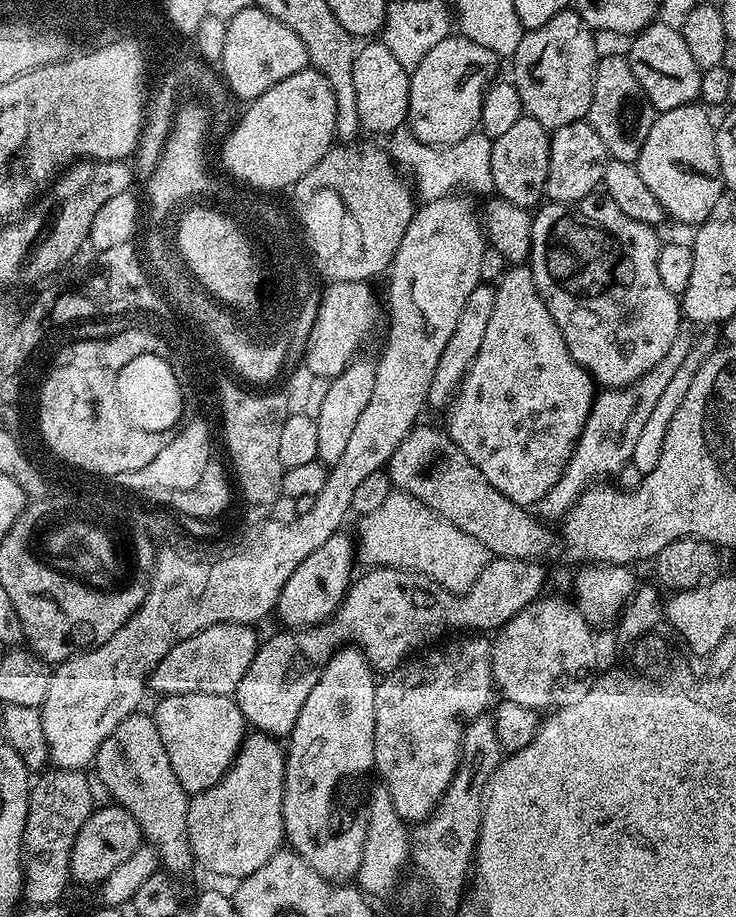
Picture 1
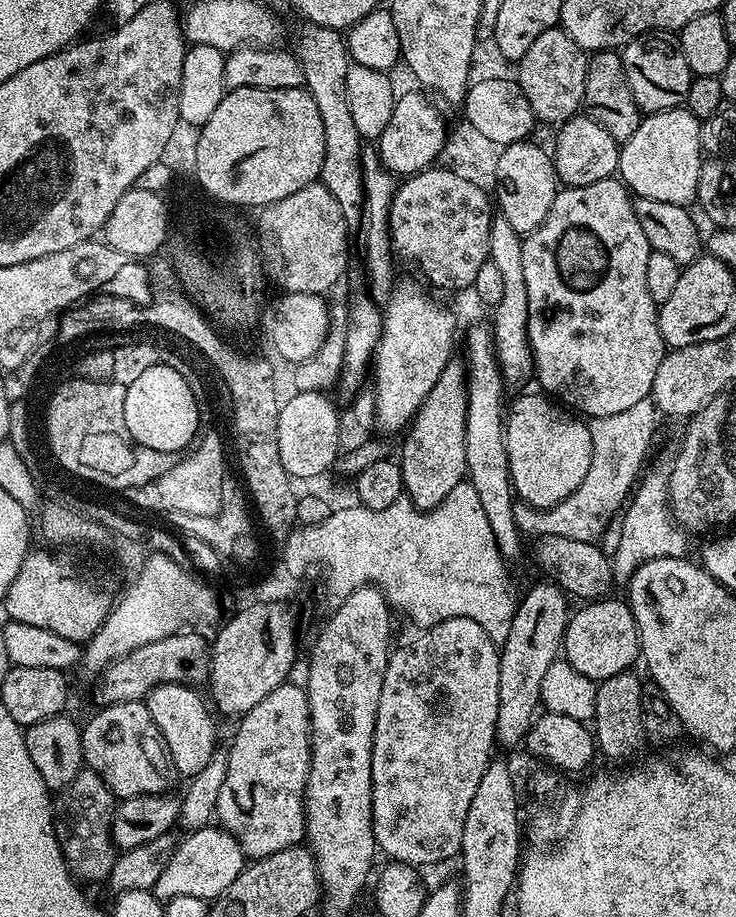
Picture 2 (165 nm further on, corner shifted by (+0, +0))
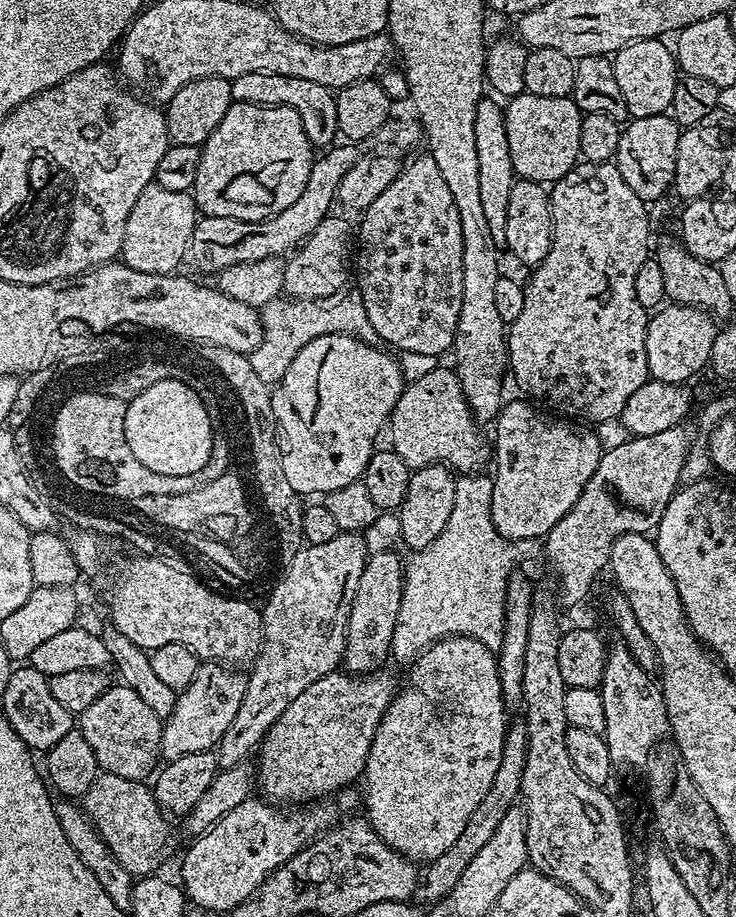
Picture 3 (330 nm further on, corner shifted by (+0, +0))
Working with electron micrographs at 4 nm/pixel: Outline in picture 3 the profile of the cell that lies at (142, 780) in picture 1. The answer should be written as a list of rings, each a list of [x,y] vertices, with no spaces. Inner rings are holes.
[[[120,682],[117,685],[117,688],[116,685],[109,686],[98,702],[90,702],[90,706],[79,713],[78,730],[86,742],[90,742],[90,750],[94,750],[97,769],[118,774],[118,778],[144,780],[147,772],[151,773],[157,767],[162,717],[154,714],[154,710],[150,710],[127,684]]]

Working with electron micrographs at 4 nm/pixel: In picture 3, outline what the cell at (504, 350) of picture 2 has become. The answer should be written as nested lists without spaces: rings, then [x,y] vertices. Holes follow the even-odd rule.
[[[481,98],[478,110],[474,110],[474,146],[478,153],[478,183],[480,184],[482,206],[490,225],[490,234],[494,234],[497,246],[504,244],[506,213],[510,207],[510,190],[517,182],[514,163],[511,161],[509,139],[504,125],[505,109],[495,99]]]

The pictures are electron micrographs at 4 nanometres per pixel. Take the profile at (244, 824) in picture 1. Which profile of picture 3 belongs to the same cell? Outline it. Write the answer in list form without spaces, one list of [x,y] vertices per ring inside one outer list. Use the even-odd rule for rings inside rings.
[[[337,670],[318,678],[318,682],[310,682],[286,710],[282,710],[282,718],[270,726],[258,749],[258,788],[272,802],[292,800],[293,805],[300,806],[305,802],[316,802],[326,798],[330,792],[336,792],[347,784],[361,779],[366,766],[366,758],[370,754],[370,746],[374,742],[374,734],[386,714],[388,704],[398,691],[398,680],[388,670],[365,672],[352,675],[344,670]]]

